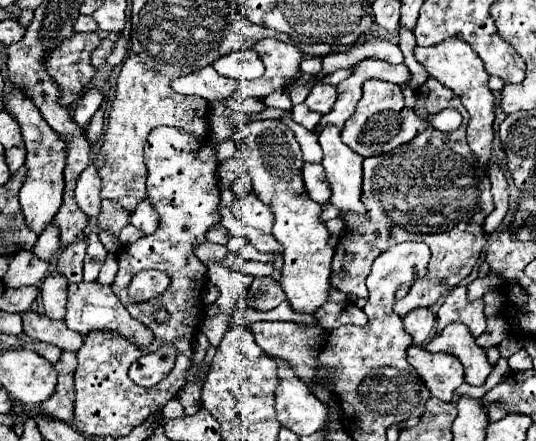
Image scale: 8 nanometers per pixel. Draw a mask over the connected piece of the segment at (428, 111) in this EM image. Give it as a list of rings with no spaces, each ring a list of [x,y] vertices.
[[[427,79],[419,89],[417,89],[417,105],[413,107],[415,113],[429,121],[429,115],[435,115],[447,107],[455,107],[463,115],[463,123],[457,131],[451,133],[441,133],[433,129],[431,125],[417,135],[413,141],[407,145],[401,145],[399,149],[375,157],[367,157],[363,161],[363,195],[361,201],[365,205],[365,213],[345,213],[345,231],[337,241],[335,255],[333,255],[333,265],[331,265],[331,285],[347,295],[355,295],[357,298],[367,298],[368,289],[366,286],[367,273],[371,271],[371,263],[377,259],[379,253],[383,253],[387,247],[403,241],[423,241],[431,249],[431,261],[429,261],[429,271],[423,279],[419,279],[407,293],[407,297],[399,299],[395,303],[395,313],[399,317],[407,315],[411,309],[417,307],[431,307],[437,303],[445,293],[451,293],[453,287],[457,287],[475,267],[477,259],[481,257],[483,247],[487,245],[487,235],[483,233],[483,221],[493,209],[493,197],[491,197],[491,183],[489,177],[479,169],[479,161],[475,161],[475,153],[471,153],[467,141],[465,141],[465,129],[469,123],[469,113],[461,105],[461,99],[441,85],[435,79]]]

